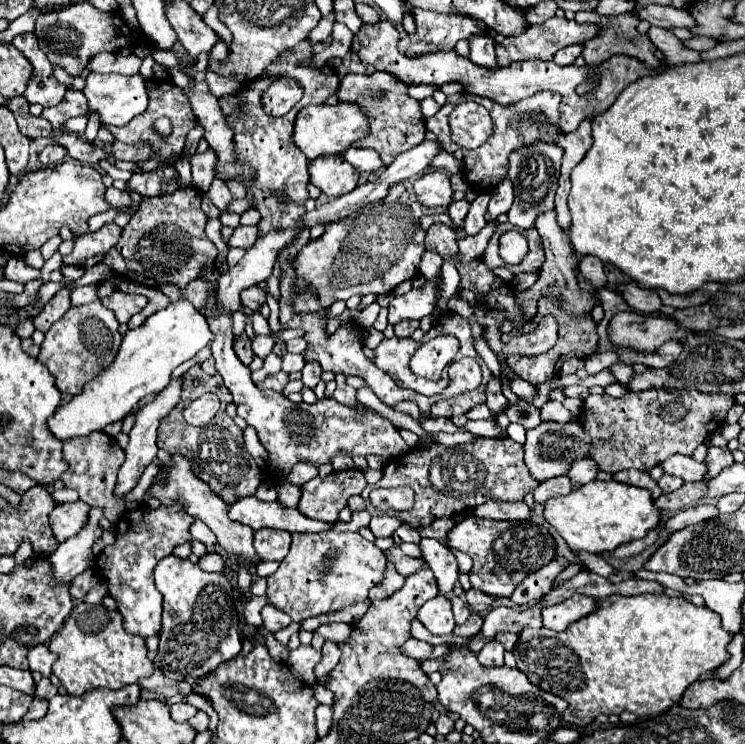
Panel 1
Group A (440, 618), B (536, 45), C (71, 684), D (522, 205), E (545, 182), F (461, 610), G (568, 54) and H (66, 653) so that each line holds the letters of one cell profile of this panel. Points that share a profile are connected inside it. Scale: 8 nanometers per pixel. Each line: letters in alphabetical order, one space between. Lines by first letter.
A
B
C H
D E
F
G

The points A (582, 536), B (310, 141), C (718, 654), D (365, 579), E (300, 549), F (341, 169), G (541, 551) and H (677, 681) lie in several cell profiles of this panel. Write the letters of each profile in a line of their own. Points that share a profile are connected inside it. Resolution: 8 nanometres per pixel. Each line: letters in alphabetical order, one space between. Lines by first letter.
A
B
C H
D E
F
G

